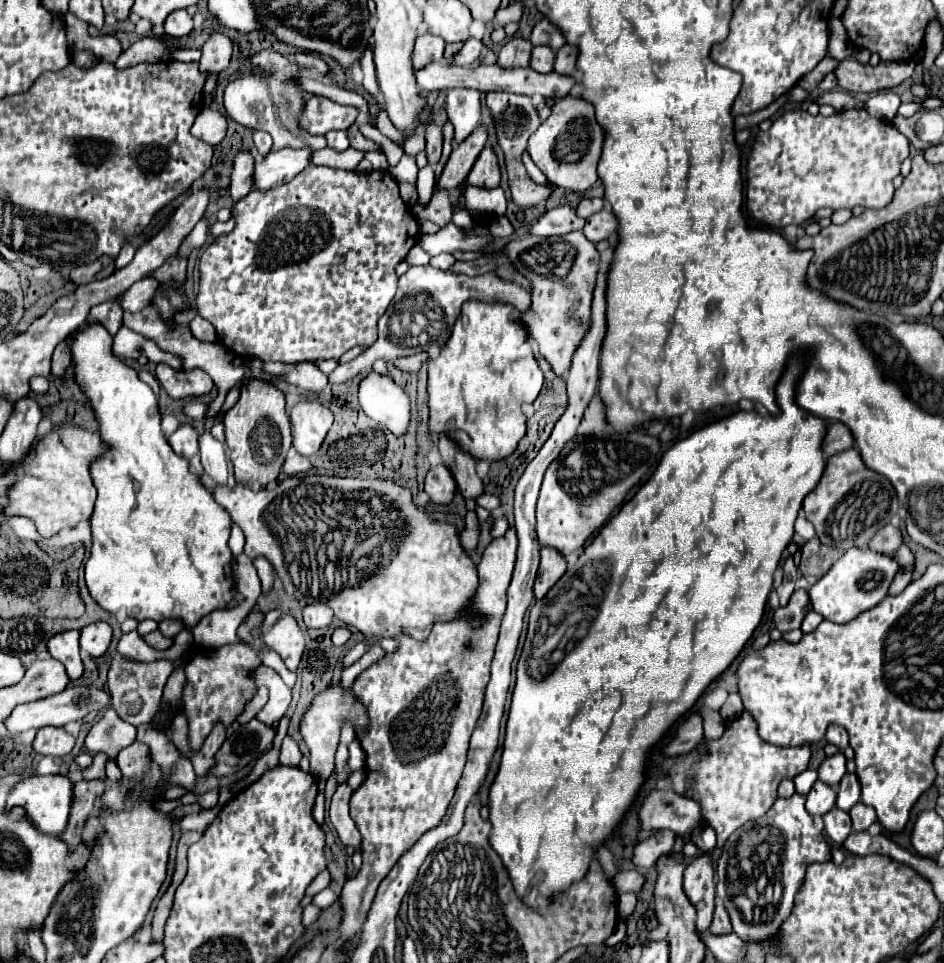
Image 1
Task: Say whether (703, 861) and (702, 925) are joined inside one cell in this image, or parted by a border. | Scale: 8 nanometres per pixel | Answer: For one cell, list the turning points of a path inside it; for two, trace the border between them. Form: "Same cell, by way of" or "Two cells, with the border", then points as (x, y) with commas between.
Same cell, by way of (710, 891), (707, 911)

